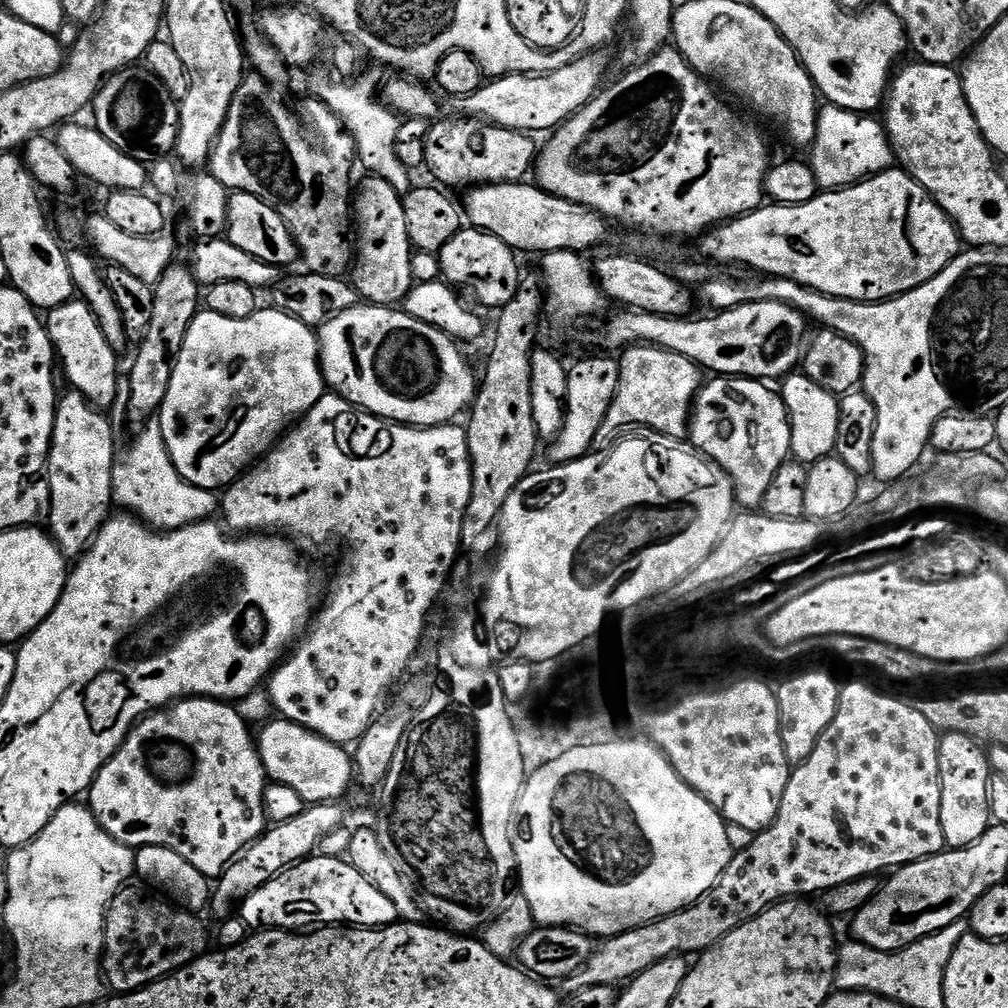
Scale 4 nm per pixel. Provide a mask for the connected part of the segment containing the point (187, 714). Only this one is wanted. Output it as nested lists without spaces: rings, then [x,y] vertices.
[[[189,698],[175,701],[155,712],[148,713],[135,728],[129,732],[128,737],[122,742],[120,749],[114,753],[102,766],[96,775],[96,781],[86,793],[87,803],[96,815],[96,820],[104,827],[106,834],[110,834],[118,842],[122,842],[130,849],[145,848],[146,846],[162,846],[174,850],[174,854],[182,854],[194,870],[209,878],[219,877],[220,873],[244,851],[253,844],[257,838],[266,831],[266,817],[264,815],[264,789],[266,787],[266,773],[264,763],[260,757],[254,732],[241,716],[236,713],[231,703],[222,700],[207,698]]]

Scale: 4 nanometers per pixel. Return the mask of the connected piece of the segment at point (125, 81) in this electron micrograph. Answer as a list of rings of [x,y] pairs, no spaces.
[[[133,66],[112,73],[100,87],[94,101],[95,108],[94,127],[127,156],[141,162],[155,162],[175,153],[180,133],[180,104],[147,67]]]

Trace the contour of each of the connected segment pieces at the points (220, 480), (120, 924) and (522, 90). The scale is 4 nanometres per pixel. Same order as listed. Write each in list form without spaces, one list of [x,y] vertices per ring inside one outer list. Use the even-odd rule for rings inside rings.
[[[268,306],[265,312],[264,309],[257,310],[250,318],[242,318],[241,320],[238,318],[222,318],[222,314],[201,310],[196,313],[194,322],[188,328],[186,342],[182,342],[182,350],[178,354],[174,366],[174,378],[170,378],[170,390],[166,390],[166,398],[164,404],[160,407],[158,419],[162,430],[162,438],[166,442],[166,450],[174,462],[178,474],[182,474],[182,478],[186,478],[186,482],[190,482],[199,488],[224,490],[227,489],[229,484],[233,484],[239,476],[245,475],[249,465],[257,458],[263,457],[285,435],[289,425],[305,416],[325,394],[324,369],[320,366],[320,341],[317,333],[302,322],[298,322],[298,318],[281,312],[272,306]]]
[[[132,886],[121,887],[112,897],[104,919],[102,975],[107,987],[113,988],[111,991],[116,994],[146,988],[155,980],[163,980],[187,964],[193,964],[209,951],[208,932],[197,913],[153,894],[147,887],[128,887]]]
[[[589,52],[560,70],[543,74],[516,73],[497,77],[474,94],[459,101],[465,117],[485,120],[487,124],[498,125],[516,132],[537,134],[550,132],[561,126],[574,113],[579,112],[598,94],[605,83],[608,70],[606,52]]]

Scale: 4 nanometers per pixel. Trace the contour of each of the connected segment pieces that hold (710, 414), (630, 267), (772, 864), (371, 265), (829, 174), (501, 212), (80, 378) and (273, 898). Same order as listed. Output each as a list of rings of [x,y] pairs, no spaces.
[[[709,380],[712,381],[701,387],[690,417],[691,447],[724,471],[734,489],[735,503],[744,507],[741,509],[759,509],[770,482],[774,482],[774,474],[778,474],[792,451],[792,425],[788,423],[783,395],[771,392],[762,380]]]
[[[608,256],[594,264],[594,275],[604,296],[609,301],[617,300],[625,309],[659,316],[687,317],[691,313],[693,289],[670,278],[663,267],[655,268],[632,256]]]
[[[844,684],[840,689],[838,698],[838,710],[834,722],[826,726],[822,738],[818,738],[818,746],[814,746],[814,754],[806,758],[806,762],[795,765],[792,768],[792,777],[786,782],[786,794],[782,794],[782,802],[778,806],[778,814],[774,822],[762,832],[755,833],[753,841],[744,849],[737,851],[731,862],[726,866],[726,870],[721,874],[719,882],[710,893],[710,898],[705,898],[694,902],[689,908],[678,910],[674,914],[666,914],[657,920],[651,920],[648,924],[643,924],[637,928],[631,928],[628,932],[620,932],[617,936],[609,936],[603,943],[602,948],[597,947],[589,960],[584,963],[584,967],[570,978],[573,989],[581,988],[606,988],[609,986],[623,985],[630,982],[638,974],[650,970],[663,960],[669,960],[671,956],[691,957],[691,952],[703,954],[708,949],[714,947],[726,934],[738,930],[746,922],[750,922],[754,917],[762,915],[767,908],[774,904],[779,904],[782,900],[793,898],[812,898],[812,895],[829,892],[834,886],[842,886],[846,882],[854,882],[863,876],[876,876],[880,872],[887,873],[889,870],[903,868],[905,864],[913,864],[919,860],[925,860],[927,856],[933,856],[945,851],[944,835],[942,834],[942,786],[940,785],[940,775],[938,774],[938,750],[940,749],[941,733],[936,731],[922,714],[911,703],[907,704],[904,700],[895,700],[892,696],[883,696],[880,692],[875,692],[872,688],[867,688],[864,684]]]
[[[371,174],[363,177],[365,180],[355,185],[354,188],[354,228],[358,233],[358,247],[354,252],[354,271],[350,280],[361,301],[372,306],[396,306],[403,302],[408,292],[414,287],[412,279],[412,254],[413,246],[406,230],[406,210],[404,209],[403,195],[390,186],[382,178]]]
[[[825,103],[816,113],[816,139],[810,145],[811,152],[812,169],[817,182],[824,190],[848,188],[851,184],[859,184],[860,181],[876,176],[879,172],[889,171],[894,164],[892,143],[888,140],[883,123],[875,115],[851,112],[830,103]]]
[[[532,182],[482,184],[473,187],[468,194],[467,223],[496,236],[520,254],[556,251],[584,254],[587,248],[598,247],[608,236],[609,221],[599,212],[561,196],[552,196]]]
[[[79,298],[67,300],[62,306],[51,309],[46,316],[48,337],[56,349],[59,367],[68,374],[68,380],[75,391],[81,392],[89,404],[101,410],[108,410],[118,400],[116,391],[122,372],[116,365],[118,354],[106,342],[94,310]]]
[[[313,854],[291,868],[285,868],[273,880],[266,882],[250,898],[238,905],[238,915],[250,930],[308,930],[313,926],[351,926],[353,928],[386,928],[401,919],[396,904],[360,873],[353,864],[341,857]]]

